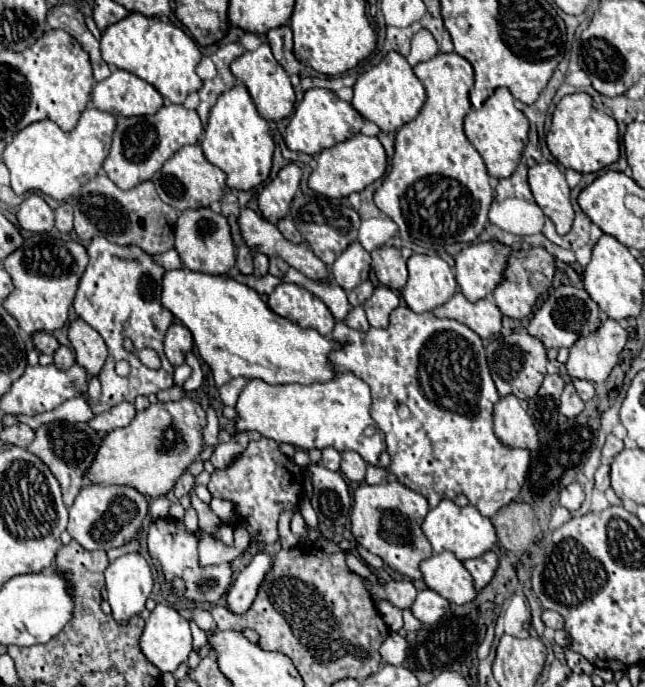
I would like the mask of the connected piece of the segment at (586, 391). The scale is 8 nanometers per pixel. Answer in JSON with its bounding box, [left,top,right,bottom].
[573,379,595,401]

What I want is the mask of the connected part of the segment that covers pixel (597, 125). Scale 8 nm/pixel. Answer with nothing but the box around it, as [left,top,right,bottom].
[547,93,619,173]

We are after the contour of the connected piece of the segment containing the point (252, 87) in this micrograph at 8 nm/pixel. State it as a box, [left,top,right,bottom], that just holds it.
[231,43,295,121]

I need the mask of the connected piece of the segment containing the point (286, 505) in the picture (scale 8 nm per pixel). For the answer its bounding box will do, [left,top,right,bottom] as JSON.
[207,437,299,545]

